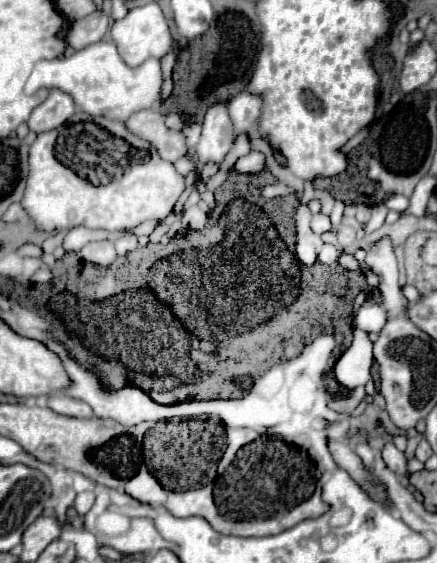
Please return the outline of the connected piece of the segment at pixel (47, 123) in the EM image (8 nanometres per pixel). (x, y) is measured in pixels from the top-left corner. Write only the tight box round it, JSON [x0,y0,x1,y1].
[27,89,75,133]

